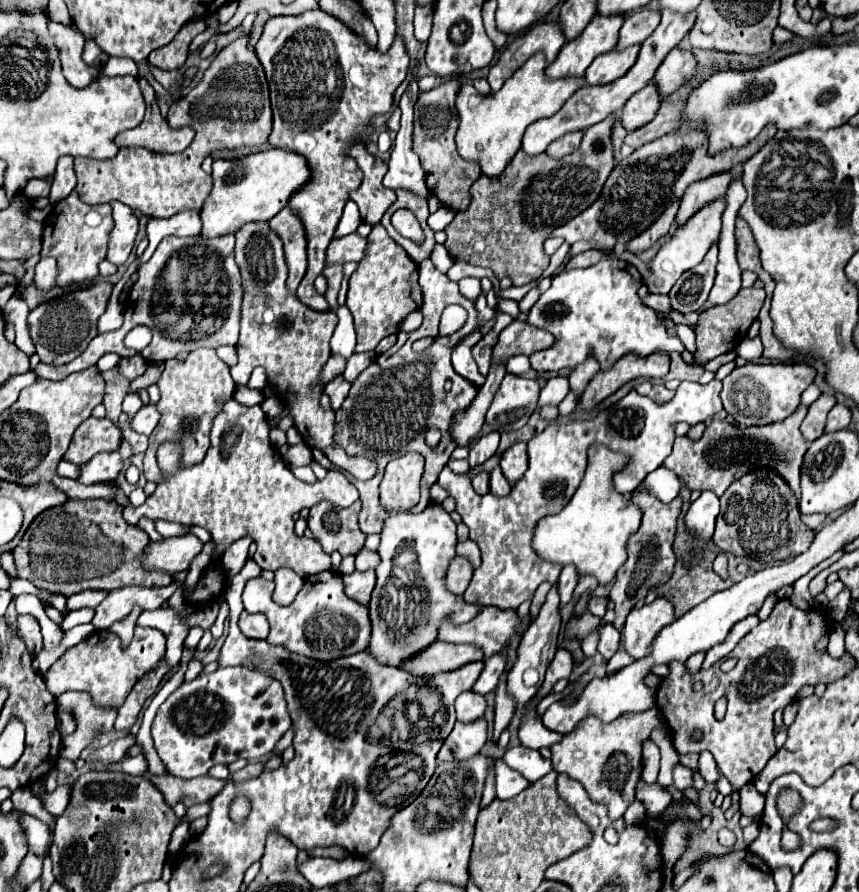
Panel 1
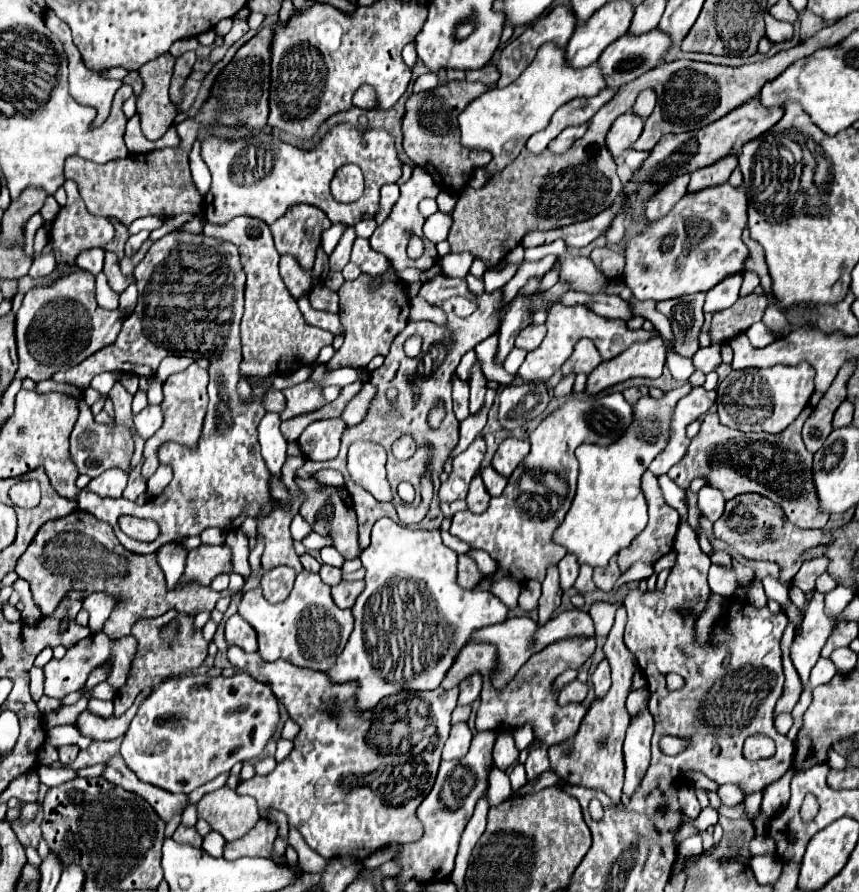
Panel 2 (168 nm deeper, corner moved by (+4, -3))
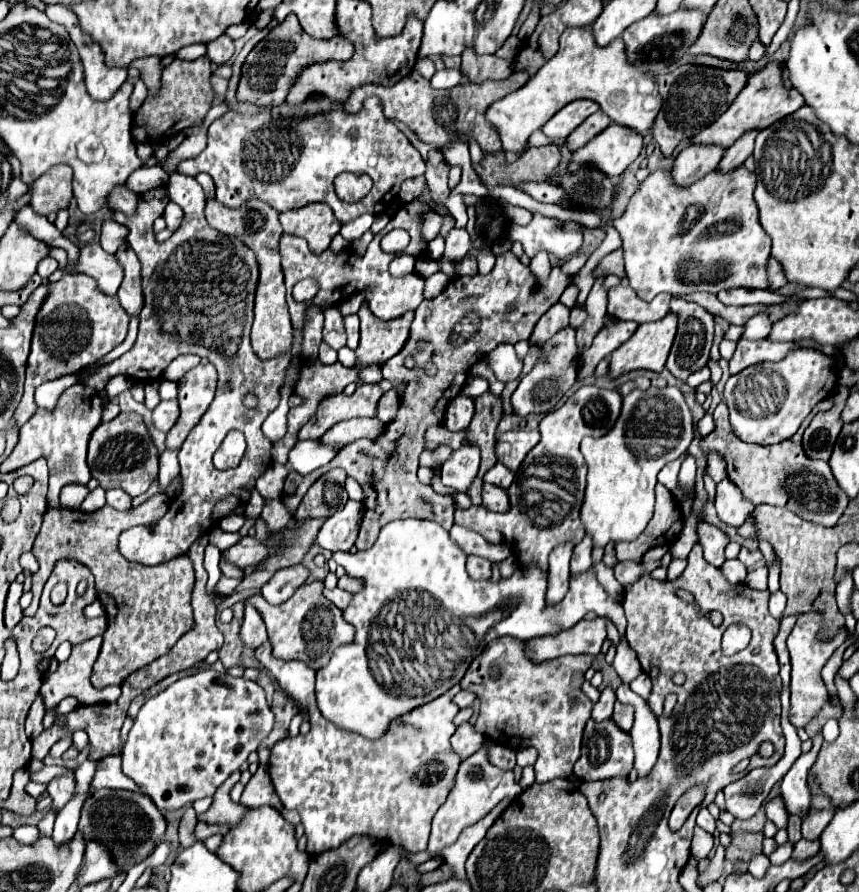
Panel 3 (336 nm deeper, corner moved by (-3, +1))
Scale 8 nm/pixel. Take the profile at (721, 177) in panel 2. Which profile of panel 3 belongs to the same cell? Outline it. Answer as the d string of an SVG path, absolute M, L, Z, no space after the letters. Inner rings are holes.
M749 131L747 135L743 135L741 139L737 139L723 155L721 163L719 163L719 171L733 171L739 165L743 165L743 161L753 153L753 141L755 141L757 131Z

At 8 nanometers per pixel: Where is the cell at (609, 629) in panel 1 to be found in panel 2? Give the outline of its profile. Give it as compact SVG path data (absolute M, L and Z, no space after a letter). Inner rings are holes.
M602 661L602 663L596 667L596 671L592 673L592 683L594 683L596 697L602 699L602 697L608 693L610 685L612 685L612 681L610 681L610 665L608 665L608 661Z

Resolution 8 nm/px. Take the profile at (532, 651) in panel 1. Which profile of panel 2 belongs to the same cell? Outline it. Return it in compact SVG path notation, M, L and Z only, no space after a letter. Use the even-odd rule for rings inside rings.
M550 565L546 571L546 579L542 581L542 595L538 601L538 623L546 623L554 609L560 607L560 597L562 597L562 589L560 589L560 581L558 581L558 567Z

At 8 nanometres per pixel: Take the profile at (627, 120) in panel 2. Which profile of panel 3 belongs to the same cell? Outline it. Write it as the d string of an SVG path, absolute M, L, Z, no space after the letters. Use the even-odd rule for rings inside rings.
M611 123L607 131L601 131L601 135L573 153L569 169L575 171L583 163L595 165L609 177L621 175L637 159L641 147L643 135L637 135L637 131L629 131L619 123Z

